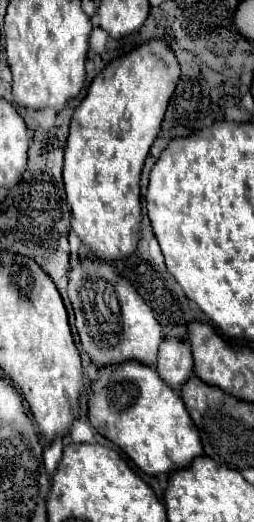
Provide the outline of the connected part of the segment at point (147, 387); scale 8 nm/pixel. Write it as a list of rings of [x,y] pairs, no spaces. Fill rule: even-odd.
[[[122,362],[98,372],[98,380],[90,392],[88,418],[104,438],[124,450],[128,458],[150,476],[184,470],[194,458],[204,456],[198,428],[182,398],[162,382],[154,368],[140,362]]]

